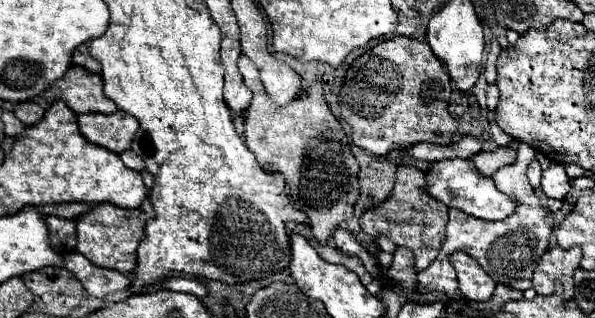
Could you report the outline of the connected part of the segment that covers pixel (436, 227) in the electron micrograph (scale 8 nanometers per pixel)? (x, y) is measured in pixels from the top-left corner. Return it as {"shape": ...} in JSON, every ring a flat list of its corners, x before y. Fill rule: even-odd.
{"shape":[[399,167,397,183,395,183,391,197,383,205,369,209,359,219,359,223,361,223,361,229,373,237,387,235,395,245,409,247,415,253,417,271,423,271,435,261,435,257,439,253,439,245,443,243,443,237,445,237,447,211,449,211,447,205,443,205,441,201,427,195,423,171,419,171,415,167]]}

